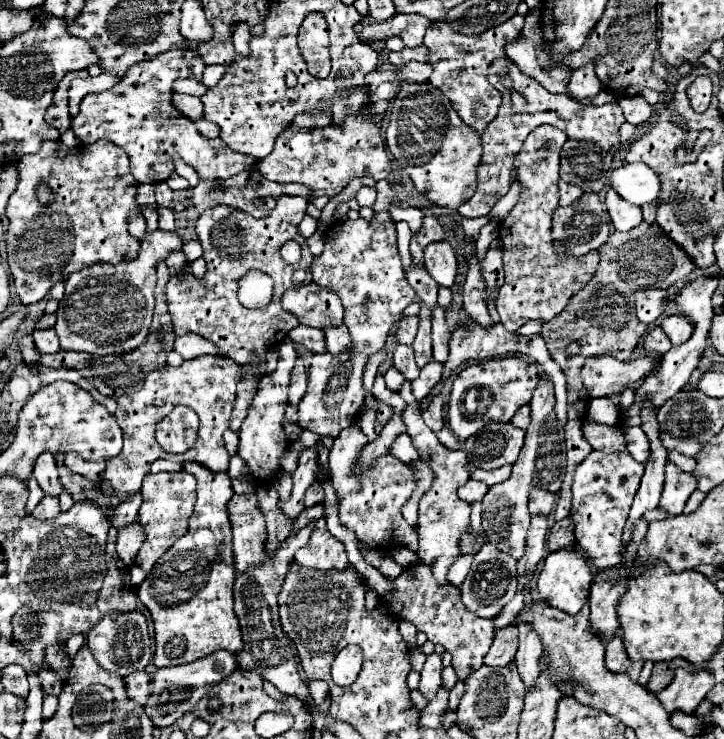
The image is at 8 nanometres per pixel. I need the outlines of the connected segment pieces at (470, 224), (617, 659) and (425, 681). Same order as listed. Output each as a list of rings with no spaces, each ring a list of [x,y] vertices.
[[[486,215],[486,217],[480,217],[480,219],[462,219],[462,227],[464,227],[464,231],[466,231],[466,237],[472,239],[472,241],[476,241],[480,227],[484,227],[484,225],[490,223],[490,221],[492,221],[492,219],[490,219],[488,215]]]
[[[614,635],[608,643],[606,643],[606,667],[614,673],[628,673],[632,677],[632,681],[638,679],[640,669],[642,669],[642,661],[630,661],[624,645],[622,645],[622,637]]]
[[[432,653],[426,663],[424,663],[424,669],[420,671],[420,685],[418,685],[418,691],[424,695],[426,701],[432,701],[438,693],[438,689],[442,687],[442,659]]]

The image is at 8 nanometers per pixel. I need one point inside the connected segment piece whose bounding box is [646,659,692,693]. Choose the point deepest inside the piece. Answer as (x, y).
(662, 674)

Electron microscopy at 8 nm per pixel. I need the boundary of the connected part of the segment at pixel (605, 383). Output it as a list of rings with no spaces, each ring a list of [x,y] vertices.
[[[596,355],[586,357],[586,365],[582,367],[580,377],[590,397],[606,397],[620,393],[624,387],[634,385],[652,373],[656,363],[656,355],[642,355],[634,361],[618,361],[610,355]]]

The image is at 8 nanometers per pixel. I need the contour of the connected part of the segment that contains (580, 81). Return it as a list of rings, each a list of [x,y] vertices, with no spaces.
[[[588,63],[580,69],[572,71],[570,83],[568,83],[568,95],[576,101],[584,101],[584,99],[592,99],[600,93],[602,85],[594,73],[594,65]]]

